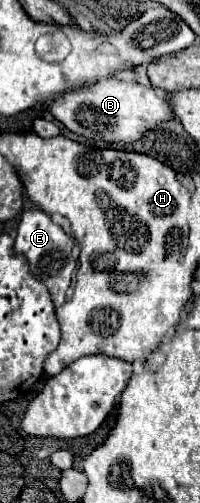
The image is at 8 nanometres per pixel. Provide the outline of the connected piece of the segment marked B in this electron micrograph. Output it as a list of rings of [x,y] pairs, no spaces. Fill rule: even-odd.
[[[101,80],[95,86],[65,92],[55,102],[49,102],[47,108],[51,114],[71,132],[83,134],[93,140],[105,142],[137,142],[145,136],[145,128],[157,128],[173,120],[173,106],[165,96],[153,88],[143,88],[137,82],[123,80]]]

